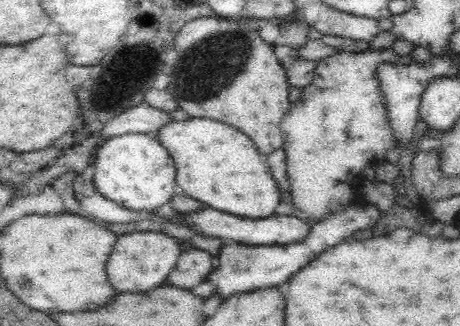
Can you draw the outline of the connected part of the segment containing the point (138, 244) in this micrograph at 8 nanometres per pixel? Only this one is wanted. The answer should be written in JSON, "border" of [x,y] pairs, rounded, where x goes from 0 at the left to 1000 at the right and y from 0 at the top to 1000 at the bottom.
{"border":[[[341,706],[302,709],[280,718],[257,721],[250,745],[250,767],[237,785],[233,804],[233,847],[252,896],[320,896],[337,887],[363,859],[367,840],[389,801],[389,785],[398,776],[391,736],[374,718],[359,718]]]}

